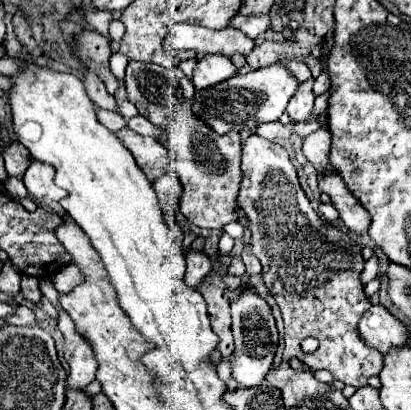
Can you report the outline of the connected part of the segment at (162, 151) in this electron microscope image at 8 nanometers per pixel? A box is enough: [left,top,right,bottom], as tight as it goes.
[114,127,170,181]

